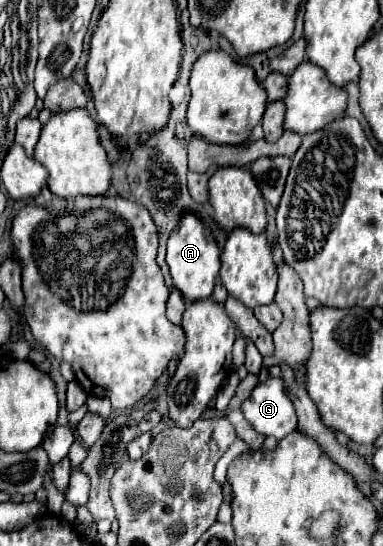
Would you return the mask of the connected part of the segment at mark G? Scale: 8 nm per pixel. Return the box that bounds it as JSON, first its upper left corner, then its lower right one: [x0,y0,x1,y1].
[241,379,297,441]

